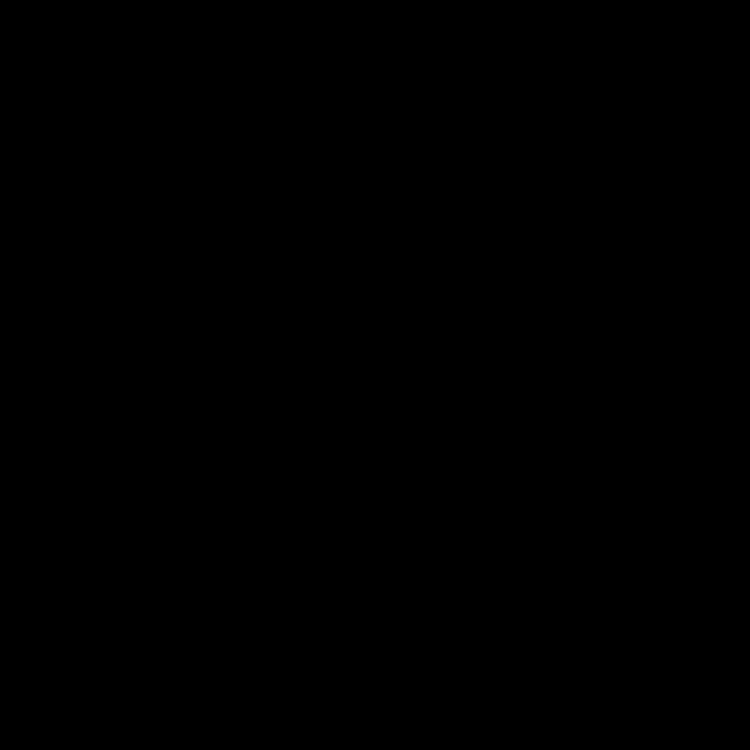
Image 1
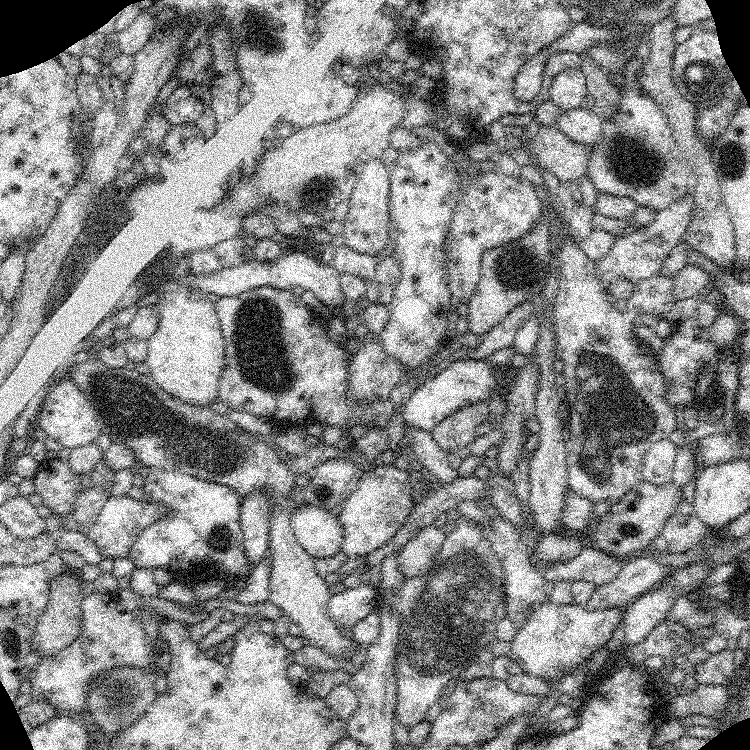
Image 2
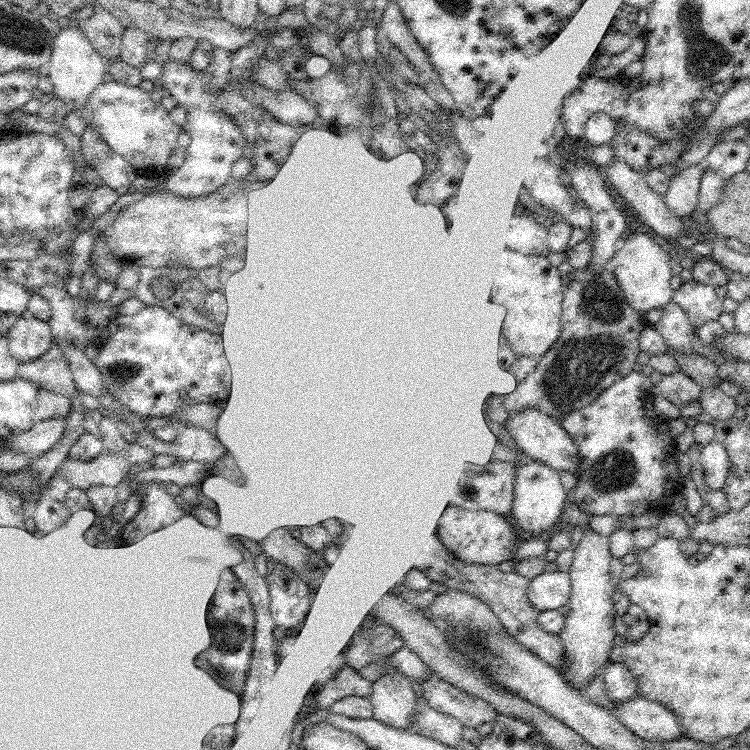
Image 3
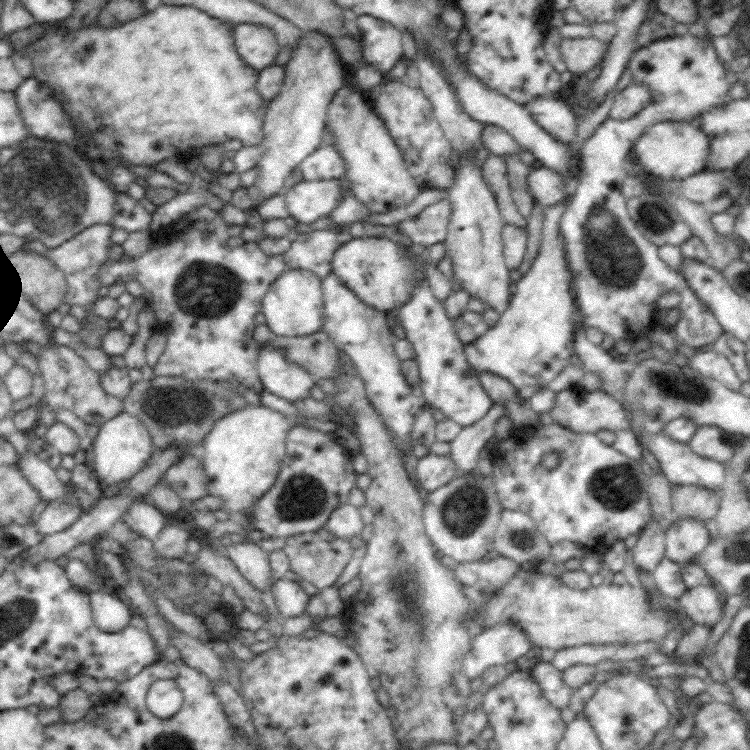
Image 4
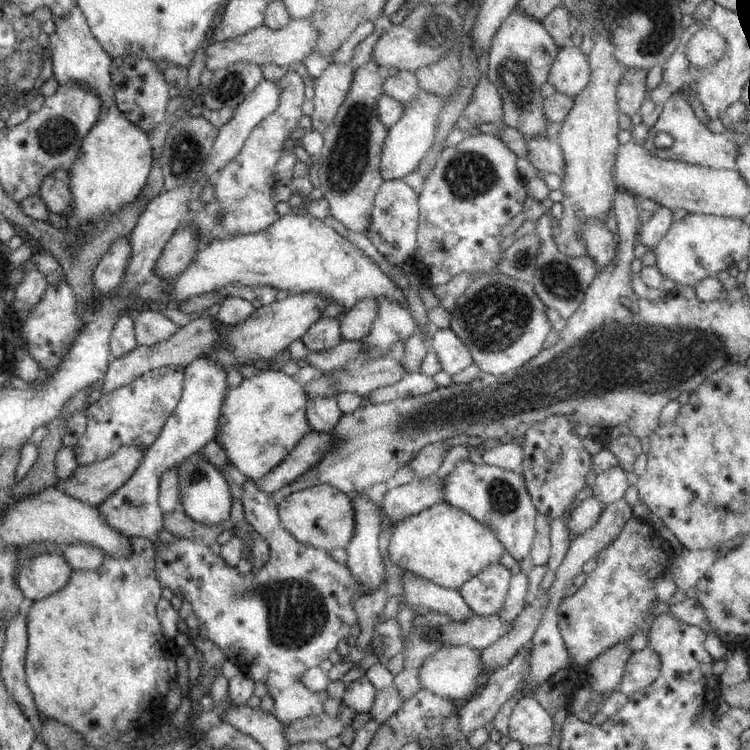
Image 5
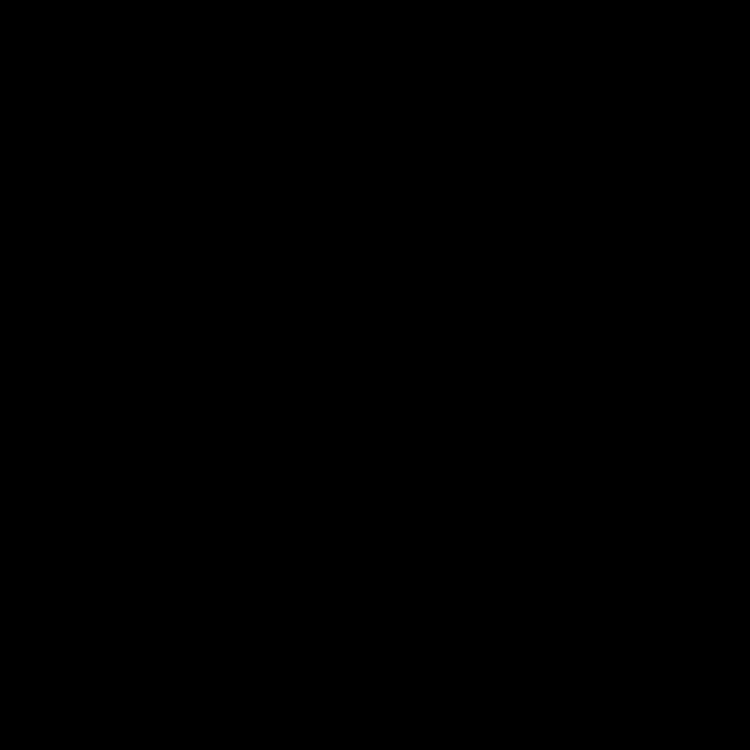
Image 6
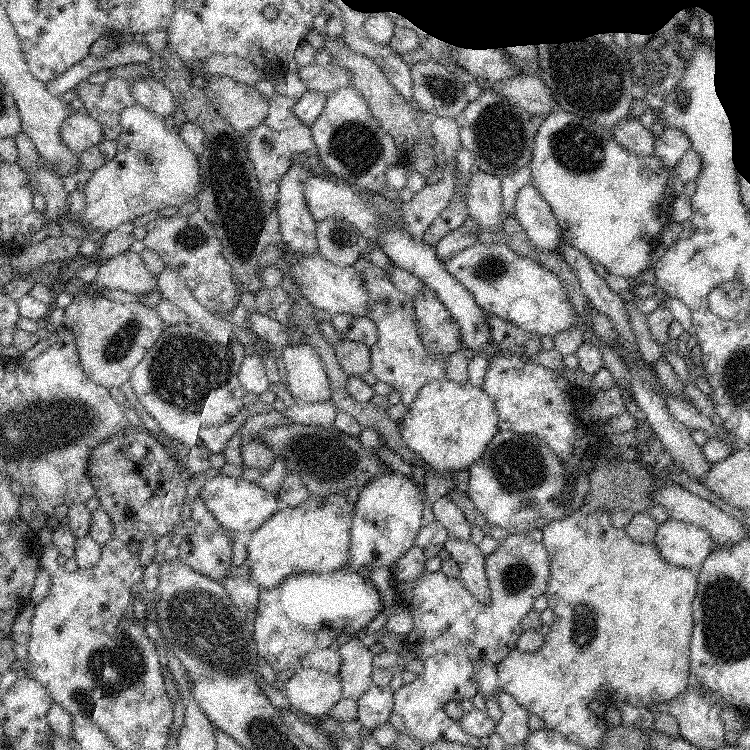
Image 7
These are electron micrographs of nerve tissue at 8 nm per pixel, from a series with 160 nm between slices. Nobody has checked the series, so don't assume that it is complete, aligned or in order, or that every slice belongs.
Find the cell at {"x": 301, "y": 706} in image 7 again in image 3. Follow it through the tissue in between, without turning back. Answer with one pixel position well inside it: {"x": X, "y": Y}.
{"x": 643, "y": 269}

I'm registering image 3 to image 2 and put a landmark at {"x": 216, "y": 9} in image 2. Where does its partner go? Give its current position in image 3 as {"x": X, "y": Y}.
{"x": 243, "y": 51}

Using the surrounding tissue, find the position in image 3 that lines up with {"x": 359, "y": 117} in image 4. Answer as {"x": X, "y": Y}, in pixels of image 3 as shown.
{"x": 512, "y": 681}

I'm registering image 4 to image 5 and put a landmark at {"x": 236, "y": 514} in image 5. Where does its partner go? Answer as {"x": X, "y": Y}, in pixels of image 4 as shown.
{"x": 306, "y": 232}

